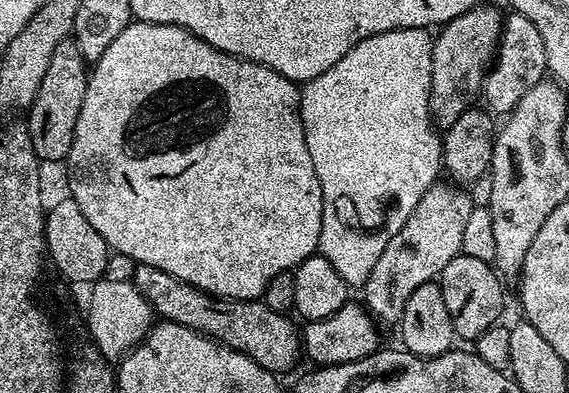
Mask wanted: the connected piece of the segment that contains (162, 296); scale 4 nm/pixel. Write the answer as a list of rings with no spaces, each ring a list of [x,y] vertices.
[[[147,264],[134,265],[133,283],[149,302],[152,312],[163,321],[203,332],[211,340],[224,343],[232,350],[252,358],[264,366],[264,370],[283,374],[297,362],[298,356],[300,360],[304,345],[299,329],[294,329],[287,313],[272,310],[261,299],[224,300],[188,282],[180,282],[180,278],[172,278],[172,274],[164,274],[164,270],[156,270],[156,266]]]

